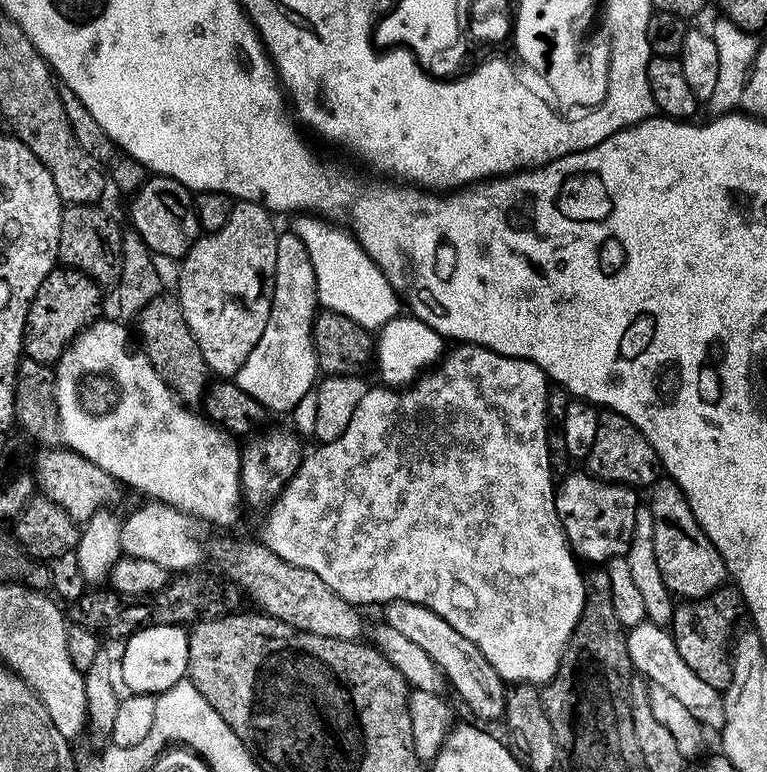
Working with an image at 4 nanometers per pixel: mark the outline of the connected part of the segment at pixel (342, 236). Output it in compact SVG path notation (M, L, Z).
M300 214L295 220L296 237L306 246L306 254L314 268L316 298L321 309L342 314L358 326L369 330L379 330L396 316L401 315L401 297L390 286L384 271L365 254L363 246L357 242L351 232L343 227L333 226L329 221L315 214Z

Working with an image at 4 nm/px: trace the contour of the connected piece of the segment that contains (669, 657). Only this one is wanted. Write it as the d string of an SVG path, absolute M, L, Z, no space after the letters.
M647 618L638 626L627 629L628 653L633 669L640 672L651 683L662 686L667 693L671 693L682 702L690 714L704 726L714 724L720 726L723 722L723 702L721 693L714 686L702 682L686 662L682 662L682 654L678 654L678 646L672 641L671 631L659 624L652 624Z

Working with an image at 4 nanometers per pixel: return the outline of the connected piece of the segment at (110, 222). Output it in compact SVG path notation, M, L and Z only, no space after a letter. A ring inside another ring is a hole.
M73 204L65 207L62 214L62 230L58 230L58 260L61 265L77 268L101 286L115 285L122 274L122 238L124 232L112 216L107 216L96 204Z

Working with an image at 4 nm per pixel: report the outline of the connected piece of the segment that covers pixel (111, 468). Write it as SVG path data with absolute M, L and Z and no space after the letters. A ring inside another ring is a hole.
M97 318L87 325L83 330L72 337L70 343L61 351L54 364L55 371L55 396L57 404L57 414L60 419L61 434L63 443L84 456L90 462L94 462L106 474L113 476L121 485L129 484L132 488L137 488L140 492L145 492L148 498L153 501L169 504L172 508L179 508L181 512L189 517L201 516L204 520L210 520L214 524L232 524L240 516L240 506L242 507L242 495L240 487L240 454L241 449L237 442L219 423L205 418L199 411L193 410L189 405L177 400L176 395L166 386L166 382L154 370L150 358L144 352L141 341L135 335L128 333L128 328L119 319L104 320Z

